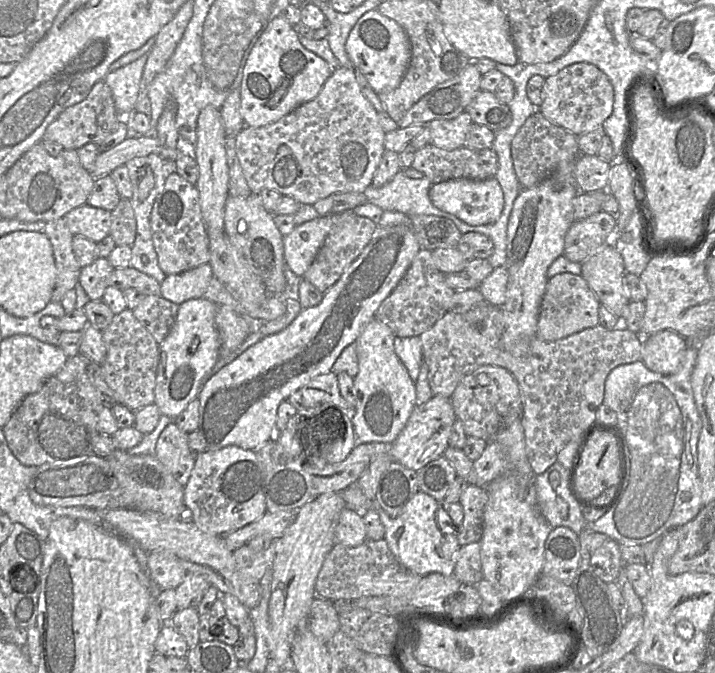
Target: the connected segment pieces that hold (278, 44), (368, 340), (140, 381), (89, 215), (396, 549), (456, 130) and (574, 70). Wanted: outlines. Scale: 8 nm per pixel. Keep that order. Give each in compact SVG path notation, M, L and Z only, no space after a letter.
M280 15L260 35L247 58L240 86L240 110L246 126L276 122L314 99L333 73L325 60L304 48L292 25Z
M374 318L364 327L355 341L358 373L354 376L356 404L352 422L357 440L360 443L393 443L405 427L416 406L415 382L395 352L394 337L395 335L389 326Z
M129 308L115 314L112 322L102 331L102 337L107 352L100 369L116 401L133 411L154 404L160 344Z
M83 204L62 217L73 235L85 237L94 243L110 236L109 211Z
M358 481L351 483L341 492L346 507L358 513L376 510L385 528L384 539L395 558L405 568L420 576L429 573L453 575L456 554L461 547L456 534L443 532L436 523L435 514L441 503L432 496L418 491L396 517L387 514L376 502L362 491Z
M467 112L450 120L433 120L426 126L431 133L431 145L444 150L464 147L466 135L473 123Z
M578 62L546 78L542 100L539 111L545 118L574 135L580 136L602 127L603 122L612 114L614 89L608 76L597 66L587 62Z

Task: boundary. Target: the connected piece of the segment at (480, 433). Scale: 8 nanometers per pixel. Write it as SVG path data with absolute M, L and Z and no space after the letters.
M484 365L464 376L450 396L467 436L494 441L498 431L522 415L520 387L515 377L500 366Z

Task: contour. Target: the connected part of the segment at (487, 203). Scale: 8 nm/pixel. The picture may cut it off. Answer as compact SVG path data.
M495 177L480 181L460 178L433 184L429 189L429 198L435 207L471 226L496 222L504 207L503 191Z

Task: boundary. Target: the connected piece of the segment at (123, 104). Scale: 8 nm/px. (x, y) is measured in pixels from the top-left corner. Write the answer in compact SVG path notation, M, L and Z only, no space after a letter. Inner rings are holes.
M148 53L123 67L108 71L103 79L111 89L116 110L121 117L134 109L147 57Z

